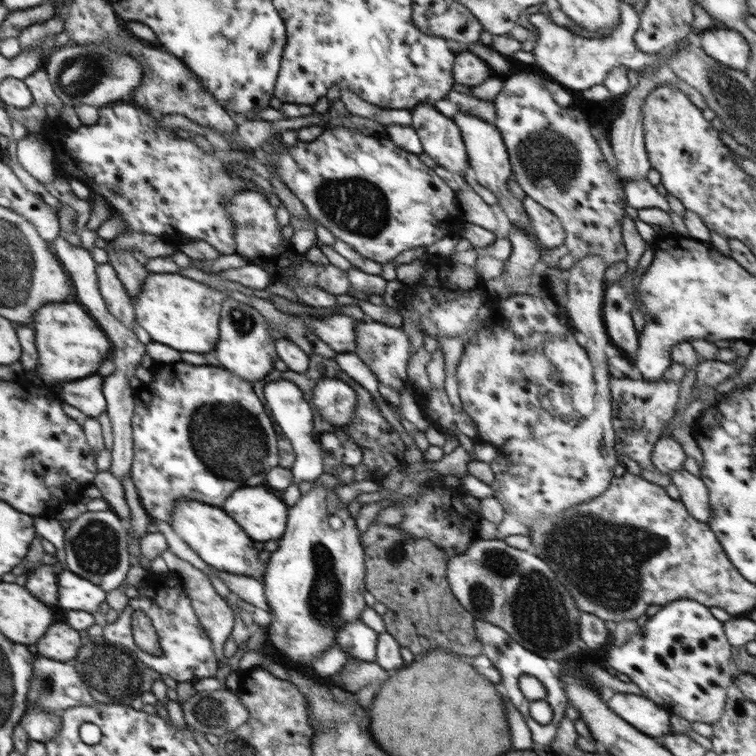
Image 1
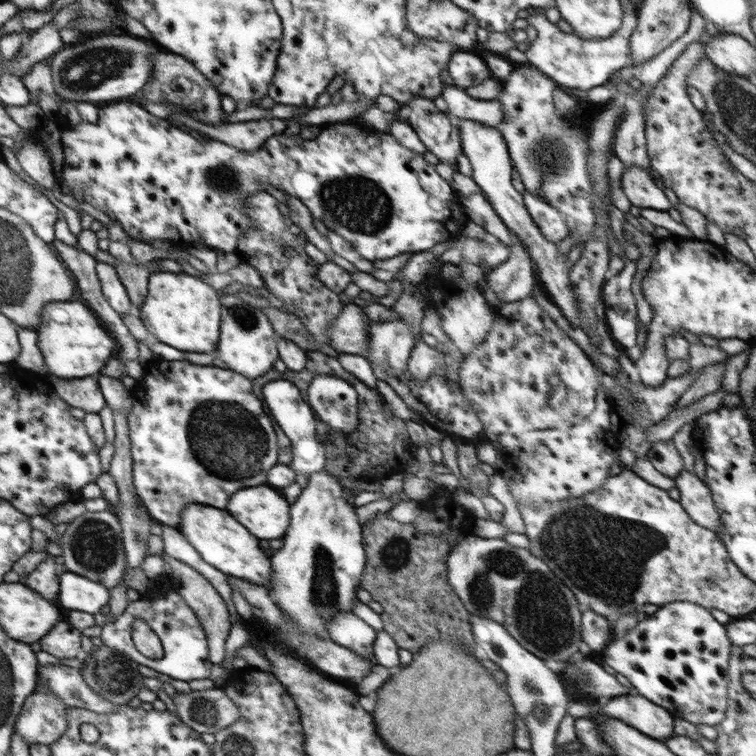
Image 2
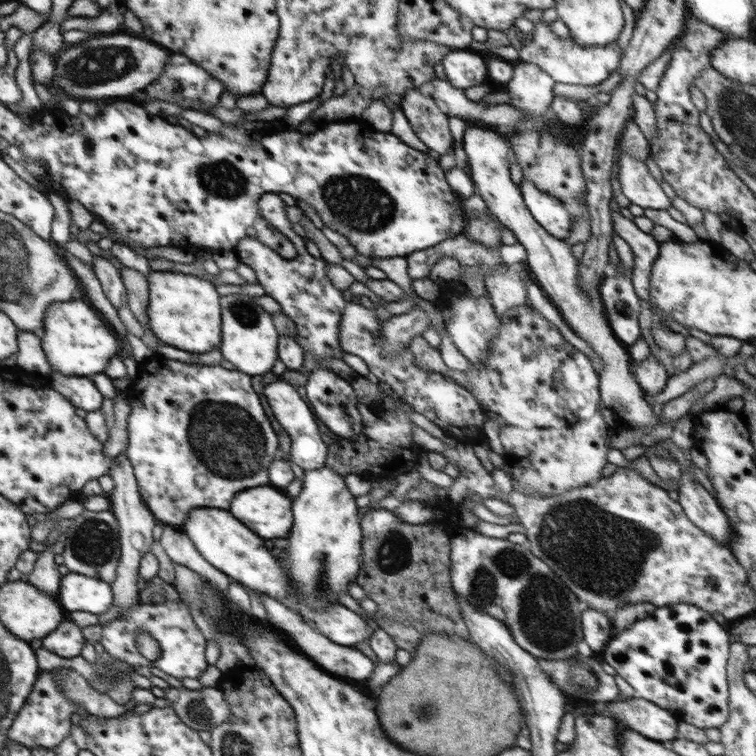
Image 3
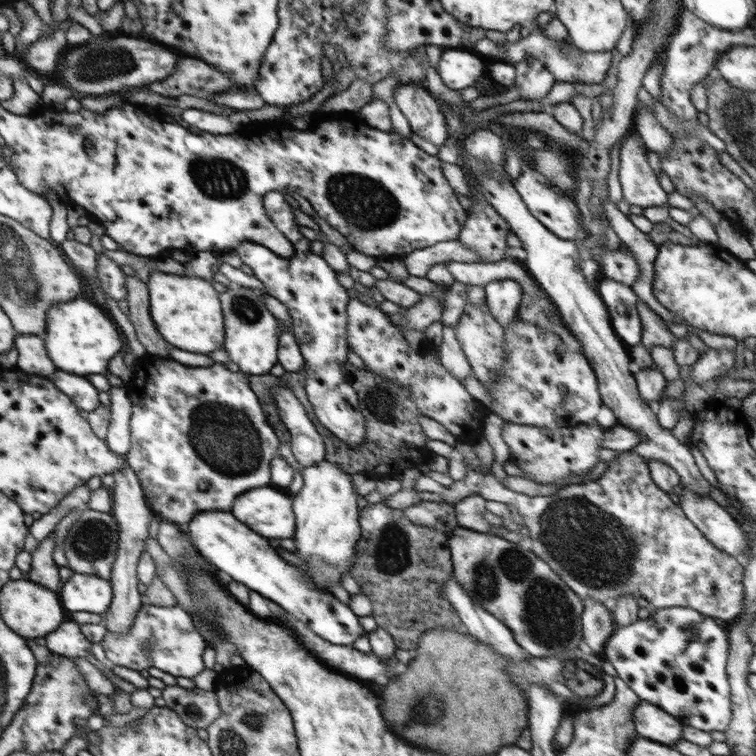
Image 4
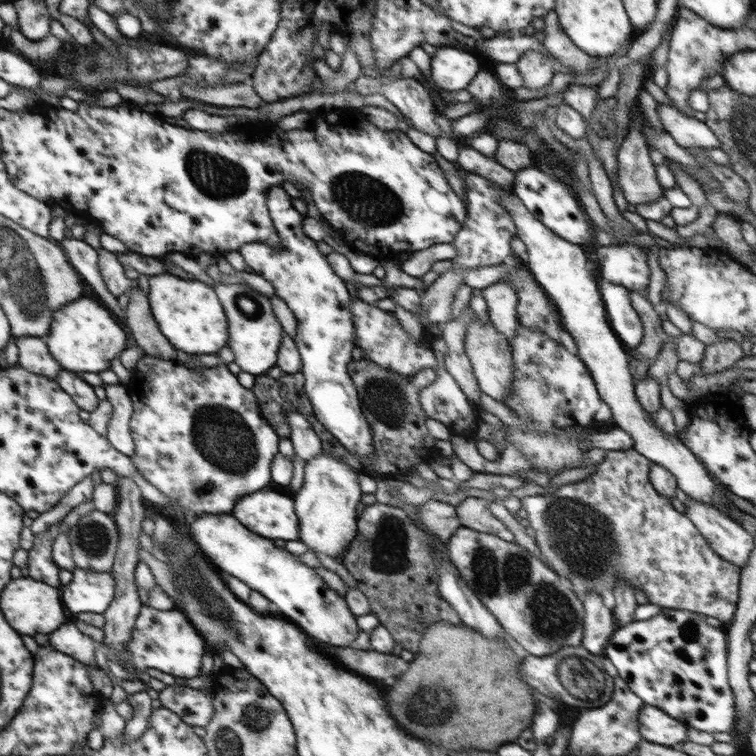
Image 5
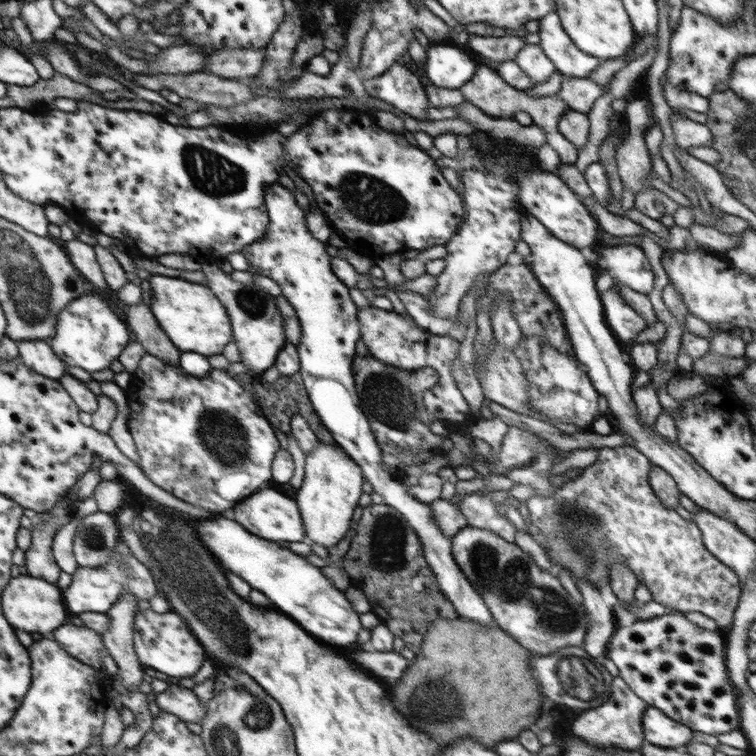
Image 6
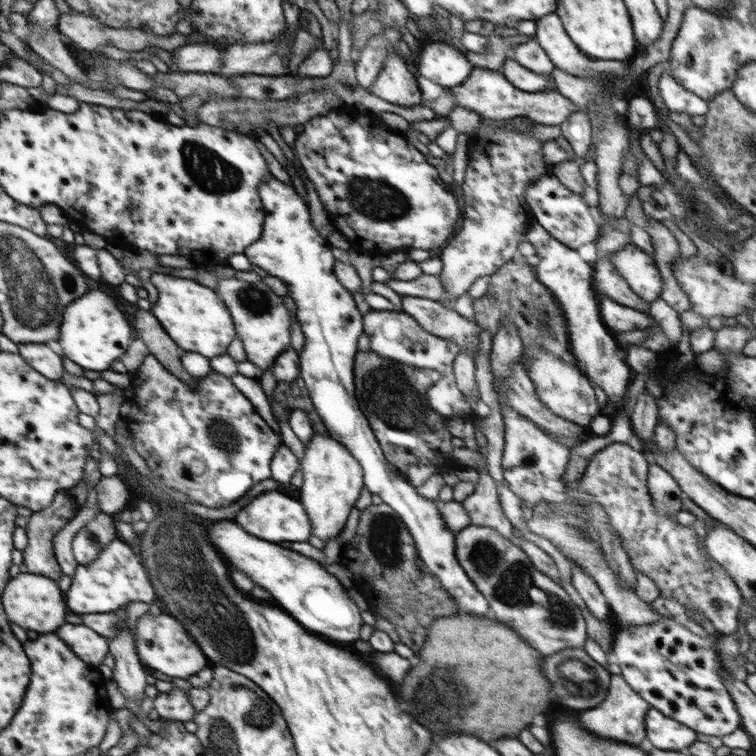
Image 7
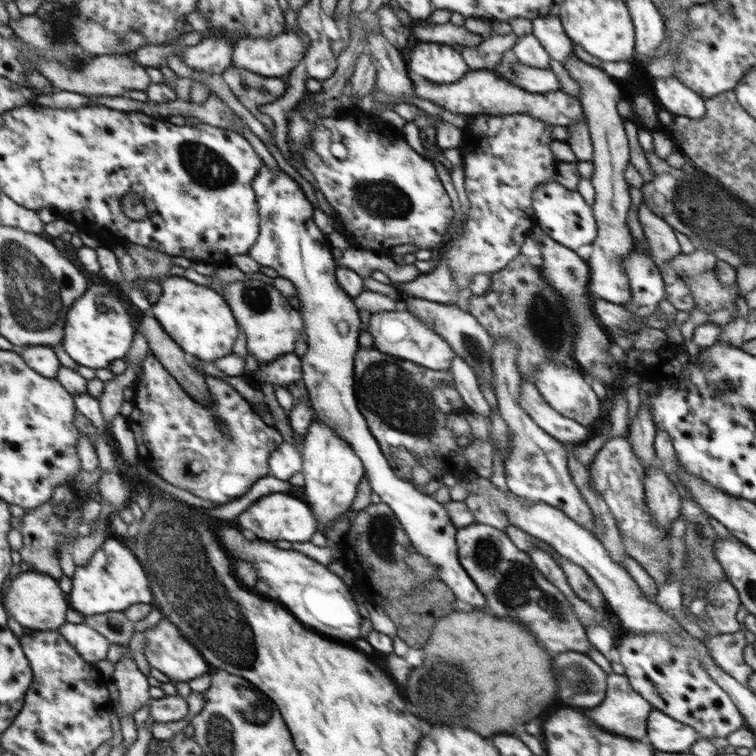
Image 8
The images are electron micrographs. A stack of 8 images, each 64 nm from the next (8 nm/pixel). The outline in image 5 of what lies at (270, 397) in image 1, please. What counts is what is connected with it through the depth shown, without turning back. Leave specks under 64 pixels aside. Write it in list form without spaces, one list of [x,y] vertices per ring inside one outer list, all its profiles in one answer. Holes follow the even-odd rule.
[[[297,404],[296,409],[292,407],[287,410],[287,421],[290,426],[290,439],[293,444],[293,449],[295,454],[300,456],[300,458],[308,461],[310,458],[314,458],[318,456],[322,451],[322,443],[320,443],[320,438],[316,436],[316,432],[314,432],[312,425],[310,422],[298,411]]]

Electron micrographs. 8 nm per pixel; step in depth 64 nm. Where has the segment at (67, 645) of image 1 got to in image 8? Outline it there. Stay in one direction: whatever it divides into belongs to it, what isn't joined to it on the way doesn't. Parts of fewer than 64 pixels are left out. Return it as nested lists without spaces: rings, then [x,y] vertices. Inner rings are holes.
[[[84,622],[65,624],[58,629],[58,633],[62,633],[66,641],[70,642],[82,658],[90,663],[100,664],[106,658],[106,652],[111,646],[102,633],[98,633],[98,630]]]

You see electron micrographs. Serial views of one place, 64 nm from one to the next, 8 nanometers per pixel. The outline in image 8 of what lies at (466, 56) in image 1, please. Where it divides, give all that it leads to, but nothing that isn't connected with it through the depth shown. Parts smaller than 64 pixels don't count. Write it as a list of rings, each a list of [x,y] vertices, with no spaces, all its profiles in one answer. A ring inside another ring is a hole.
[[[415,40],[404,56],[412,72],[438,84],[454,84],[470,70],[462,55],[444,43]]]

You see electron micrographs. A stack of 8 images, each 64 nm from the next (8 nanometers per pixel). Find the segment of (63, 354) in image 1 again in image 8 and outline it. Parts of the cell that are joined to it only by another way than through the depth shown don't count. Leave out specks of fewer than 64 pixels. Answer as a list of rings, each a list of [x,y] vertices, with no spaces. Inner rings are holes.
[[[90,286],[74,312],[70,312],[70,328],[66,328],[63,349],[86,368],[109,368],[113,360],[124,359],[134,340],[134,326],[120,298],[108,286]]]

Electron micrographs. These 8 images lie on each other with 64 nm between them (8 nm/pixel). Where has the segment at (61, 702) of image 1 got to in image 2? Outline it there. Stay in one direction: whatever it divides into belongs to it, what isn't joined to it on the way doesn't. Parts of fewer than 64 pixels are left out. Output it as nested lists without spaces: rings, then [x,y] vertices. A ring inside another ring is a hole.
[[[48,664],[42,666],[41,677],[36,679],[36,684],[42,686],[48,684],[53,689],[54,694],[65,702],[72,710],[74,708],[84,708],[98,714],[114,712],[116,705],[102,697],[97,696],[82,677],[76,668],[62,666],[59,664]]]

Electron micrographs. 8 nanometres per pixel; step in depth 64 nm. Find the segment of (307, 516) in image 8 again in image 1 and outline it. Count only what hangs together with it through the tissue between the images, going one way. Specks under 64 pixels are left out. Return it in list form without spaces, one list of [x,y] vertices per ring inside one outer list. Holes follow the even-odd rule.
[[[260,486],[240,488],[224,504],[224,512],[256,542],[276,540],[284,534],[288,509],[280,493],[272,494]]]

